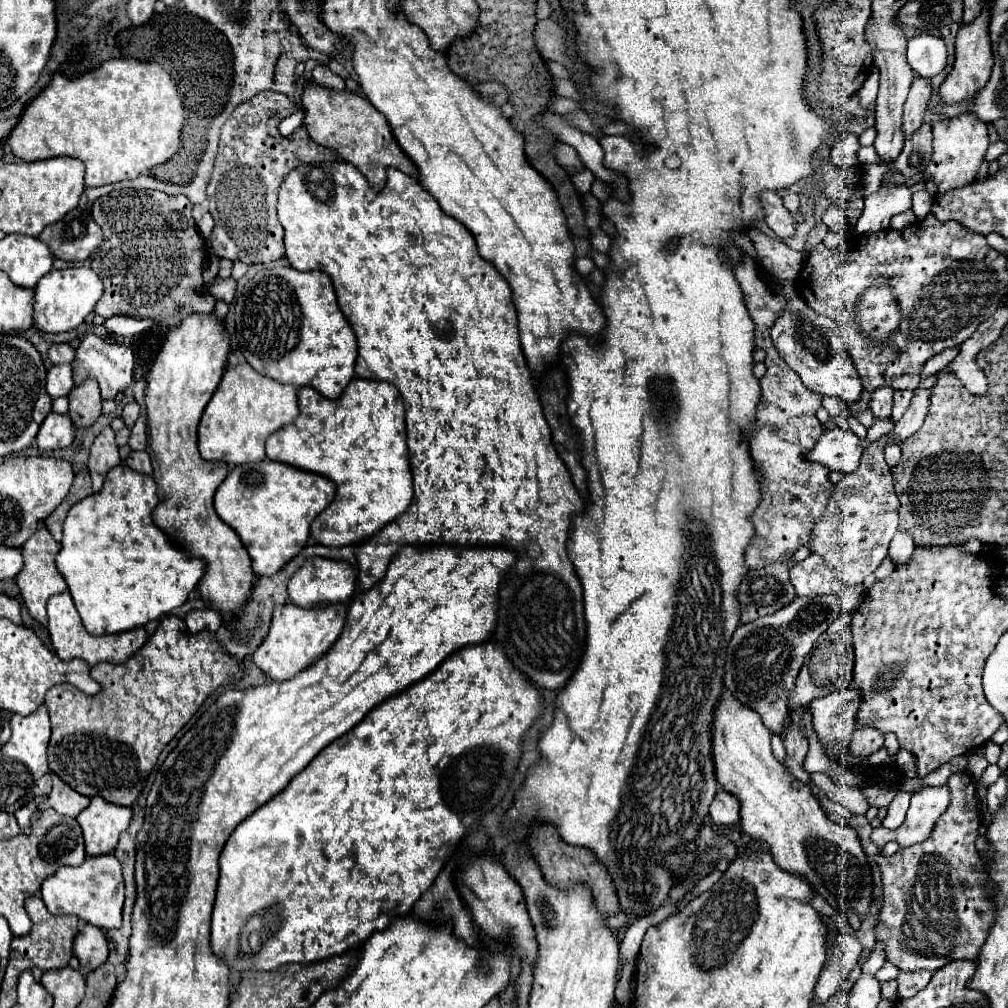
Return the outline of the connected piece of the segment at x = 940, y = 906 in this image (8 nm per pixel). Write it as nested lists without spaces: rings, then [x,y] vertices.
[[[956,772],[948,780],[948,788],[952,794],[950,806],[934,824],[932,834],[926,842],[914,844],[908,848],[900,848],[890,858],[878,854],[876,864],[882,872],[882,886],[884,886],[884,902],[878,910],[878,924],[874,928],[876,940],[884,944],[886,960],[898,966],[900,970],[914,972],[914,970],[930,970],[936,972],[942,966],[954,960],[976,960],[978,950],[986,940],[986,934],[994,922],[994,904],[986,900],[986,892],[982,890],[984,872],[978,870],[980,856],[976,850],[978,838],[978,798],[976,798],[976,780],[968,772]]]

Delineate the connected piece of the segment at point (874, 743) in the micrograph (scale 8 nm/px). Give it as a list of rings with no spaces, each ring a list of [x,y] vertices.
[[[858,728],[852,734],[852,742],[850,742],[850,752],[854,756],[870,756],[876,750],[880,750],[884,746],[884,736],[874,730],[874,728]]]

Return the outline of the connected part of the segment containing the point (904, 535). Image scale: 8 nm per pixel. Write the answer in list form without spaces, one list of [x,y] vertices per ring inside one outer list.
[[[896,532],[892,542],[890,542],[890,558],[894,560],[894,564],[900,564],[900,560],[910,560],[914,552],[914,540],[908,532]]]

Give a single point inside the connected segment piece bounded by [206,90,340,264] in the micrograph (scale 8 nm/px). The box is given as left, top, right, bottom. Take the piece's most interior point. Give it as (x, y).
(253, 158)

